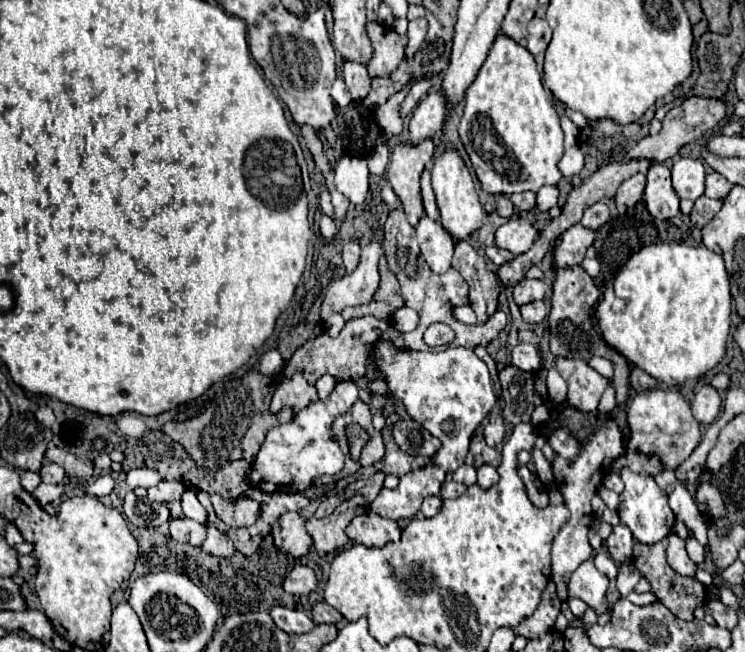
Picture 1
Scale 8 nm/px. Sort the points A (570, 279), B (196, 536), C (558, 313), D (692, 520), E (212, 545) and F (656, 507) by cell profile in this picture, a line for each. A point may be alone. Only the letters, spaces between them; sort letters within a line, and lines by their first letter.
A C
B
D
E
F

